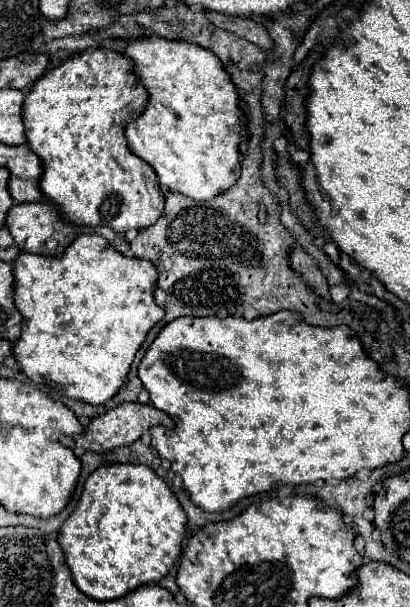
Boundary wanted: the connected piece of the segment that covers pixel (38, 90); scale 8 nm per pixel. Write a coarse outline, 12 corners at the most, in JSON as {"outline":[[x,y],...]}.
{"outline":[[86,49],[22,105],[40,191],[78,227],[142,231],[156,173],[128,149],[148,93]]}

